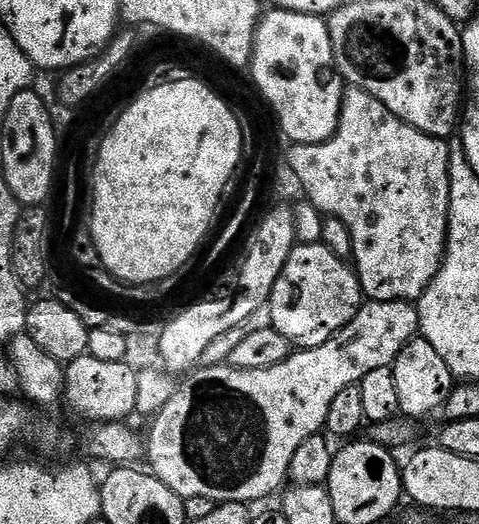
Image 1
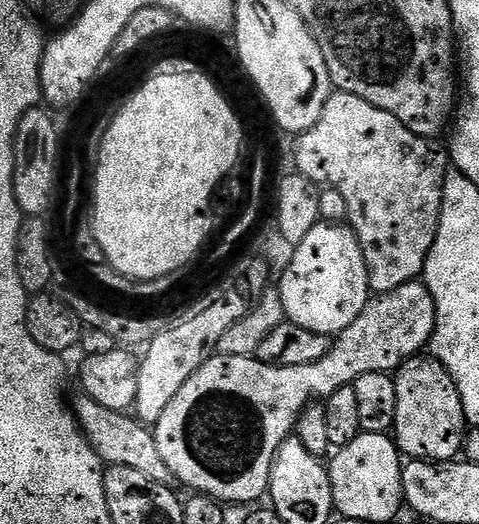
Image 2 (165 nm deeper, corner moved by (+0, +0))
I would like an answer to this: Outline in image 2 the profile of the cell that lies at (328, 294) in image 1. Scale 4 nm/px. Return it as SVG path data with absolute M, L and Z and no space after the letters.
M321 222L296 245L294 260L278 280L280 301L285 317L302 330L314 330L335 338L362 314L368 305L368 267L360 239L344 222Z

